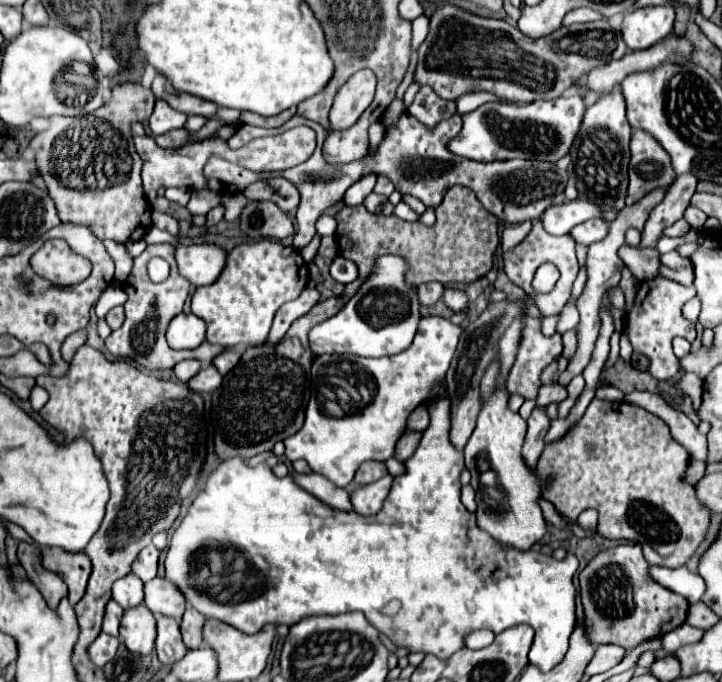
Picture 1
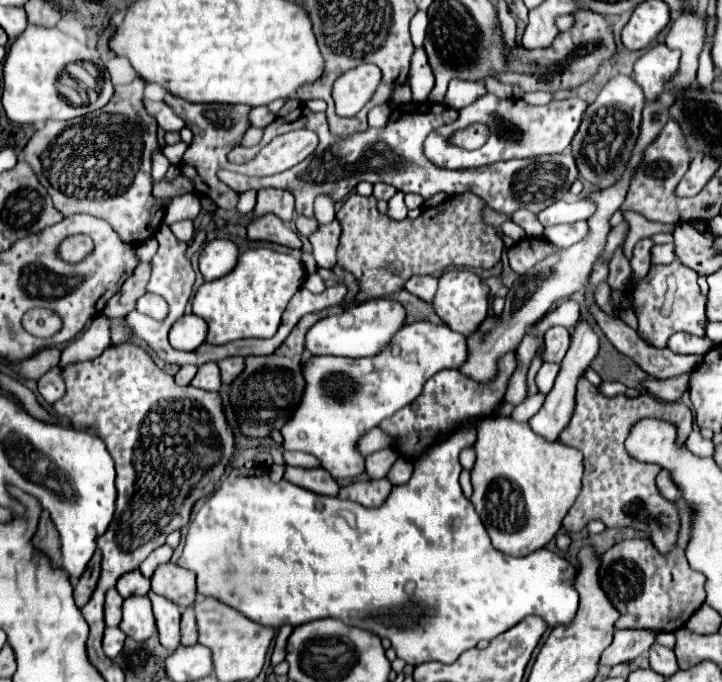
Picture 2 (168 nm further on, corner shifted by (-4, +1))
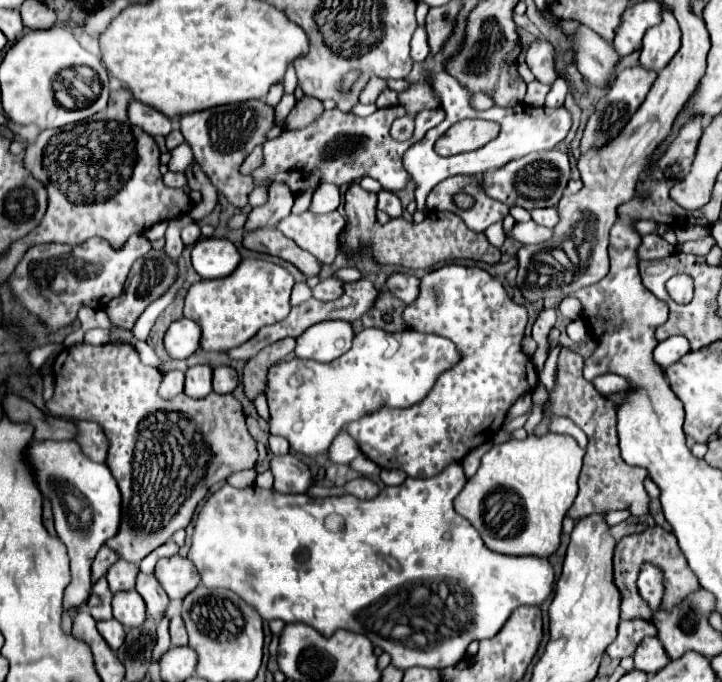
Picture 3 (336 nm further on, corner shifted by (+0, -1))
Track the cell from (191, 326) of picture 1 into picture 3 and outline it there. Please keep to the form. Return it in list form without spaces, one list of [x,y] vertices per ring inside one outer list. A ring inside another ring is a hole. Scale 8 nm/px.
[[[180,318],[170,324],[164,336],[164,348],[170,358],[186,360],[198,350],[200,340],[200,328],[196,322],[188,318]]]

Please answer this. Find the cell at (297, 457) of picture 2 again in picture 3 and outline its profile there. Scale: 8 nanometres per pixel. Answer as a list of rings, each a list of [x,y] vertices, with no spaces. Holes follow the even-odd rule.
[[[270,436],[270,438],[268,438],[268,448],[270,448],[272,454],[282,456],[282,454],[288,452],[288,440],[284,440],[284,438],[280,438],[280,436]]]

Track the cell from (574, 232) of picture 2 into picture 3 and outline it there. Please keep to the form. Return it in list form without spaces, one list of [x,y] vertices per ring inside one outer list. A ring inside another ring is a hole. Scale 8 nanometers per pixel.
[[[530,220],[530,222],[516,222],[508,236],[520,244],[540,244],[552,238],[552,230],[538,226],[536,222]]]

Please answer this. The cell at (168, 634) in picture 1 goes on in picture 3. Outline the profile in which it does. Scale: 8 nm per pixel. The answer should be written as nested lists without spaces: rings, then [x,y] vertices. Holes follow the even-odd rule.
[[[138,572],[138,580],[136,580],[136,592],[144,598],[146,602],[146,610],[152,618],[162,618],[166,608],[168,608],[168,596],[164,592],[164,588],[160,586],[160,582],[156,580],[154,574],[144,574]]]

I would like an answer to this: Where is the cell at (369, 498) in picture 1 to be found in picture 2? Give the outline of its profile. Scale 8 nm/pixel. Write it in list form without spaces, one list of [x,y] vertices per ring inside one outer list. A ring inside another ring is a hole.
[[[358,480],[358,482],[344,486],[338,496],[344,500],[358,502],[366,508],[372,508],[372,506],[382,506],[390,490],[392,490],[390,480]]]

